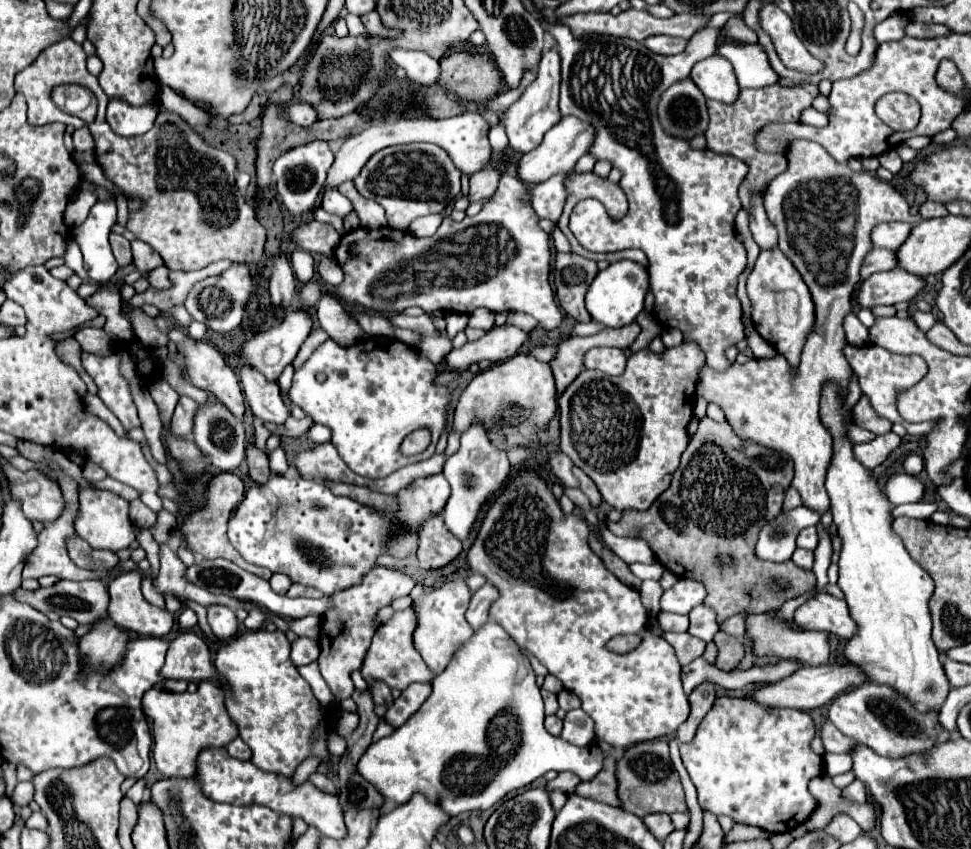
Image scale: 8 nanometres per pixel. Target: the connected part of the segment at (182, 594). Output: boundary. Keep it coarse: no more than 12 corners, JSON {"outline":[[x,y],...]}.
{"outline":[[161,544],[161,568],[153,588],[201,606],[223,604],[251,610],[235,598],[217,596],[183,578],[185,564]]}

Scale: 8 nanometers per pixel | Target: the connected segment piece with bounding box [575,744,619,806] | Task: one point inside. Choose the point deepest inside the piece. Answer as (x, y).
(603, 788)

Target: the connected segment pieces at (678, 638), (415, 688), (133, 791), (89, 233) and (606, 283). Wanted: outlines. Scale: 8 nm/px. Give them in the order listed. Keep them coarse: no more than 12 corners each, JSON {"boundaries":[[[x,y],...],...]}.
{"boundaries":[[[665,632],[681,666],[699,658],[705,642],[683,632]],[[409,684],[383,720],[399,728],[431,694],[431,684]],[[137,780],[127,796],[139,804],[145,798],[145,780]],[[115,200],[97,202],[75,232],[87,276],[107,282],[117,270],[107,240]],[[631,260],[601,270],[585,296],[607,328],[643,310],[649,278]]]}

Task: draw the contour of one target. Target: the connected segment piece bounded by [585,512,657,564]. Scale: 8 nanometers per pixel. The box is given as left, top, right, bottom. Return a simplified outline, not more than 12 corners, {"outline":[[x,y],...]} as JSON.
{"outline":[[596,512],[585,520],[599,528],[604,544],[623,562],[657,562],[643,538],[617,538]]}

